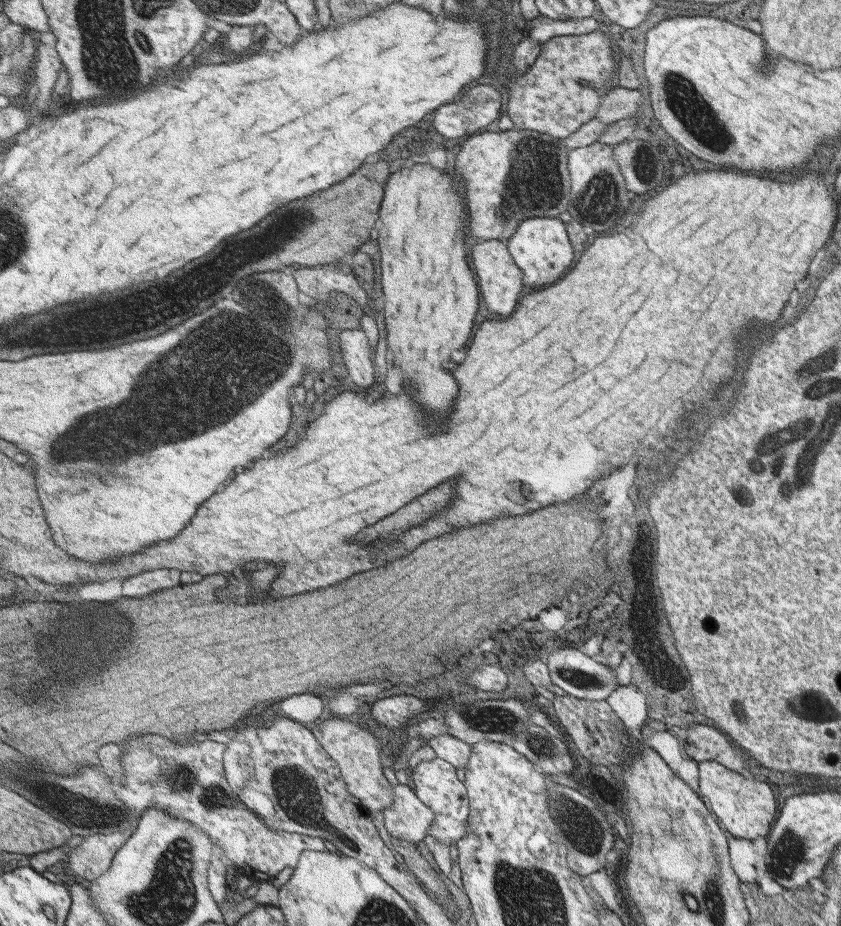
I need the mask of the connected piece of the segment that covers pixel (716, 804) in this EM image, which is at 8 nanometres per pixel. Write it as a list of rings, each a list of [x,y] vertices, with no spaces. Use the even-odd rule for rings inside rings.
[[[702,760],[698,764],[698,793],[706,801],[707,808],[719,817],[723,823],[724,831],[738,839],[753,840],[766,837],[771,820],[775,818],[775,800],[767,784],[744,777],[742,773],[733,772],[731,769],[711,760]]]

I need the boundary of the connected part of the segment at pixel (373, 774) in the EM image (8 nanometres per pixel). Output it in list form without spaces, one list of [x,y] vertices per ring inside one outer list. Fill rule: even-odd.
[[[347,718],[325,720],[324,731],[331,734],[321,734],[318,738],[327,752],[339,761],[339,766],[343,769],[343,778],[348,784],[347,788],[372,812],[381,813],[384,808],[388,808],[394,802],[392,786],[381,774],[379,744],[373,738],[373,734],[355,726],[353,722],[347,722]]]

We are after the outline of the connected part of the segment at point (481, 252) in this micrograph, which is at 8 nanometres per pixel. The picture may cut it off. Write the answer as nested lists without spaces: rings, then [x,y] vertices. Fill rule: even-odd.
[[[485,240],[471,248],[470,261],[475,268],[482,301],[489,312],[511,314],[518,303],[522,287],[522,272],[511,258],[504,241]]]

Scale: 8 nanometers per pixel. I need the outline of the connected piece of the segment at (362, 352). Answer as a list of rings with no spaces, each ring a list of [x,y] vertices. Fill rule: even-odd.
[[[361,329],[344,330],[340,333],[343,360],[349,370],[349,379],[358,386],[375,383],[371,349]]]

